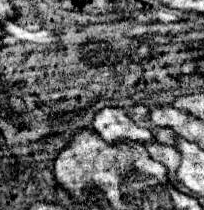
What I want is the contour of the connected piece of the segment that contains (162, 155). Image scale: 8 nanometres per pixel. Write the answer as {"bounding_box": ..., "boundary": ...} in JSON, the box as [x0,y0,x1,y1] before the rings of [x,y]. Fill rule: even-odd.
{"bounding_box":[146,142,184,190],"boundary":[[[158,142],[146,144],[146,150],[150,152],[150,156],[152,156],[154,160],[162,162],[162,164],[168,168],[170,180],[174,182],[174,186],[176,186],[178,190],[182,190],[184,186],[176,180],[176,170],[178,170],[178,166],[180,166],[180,152],[178,152],[176,148],[172,148],[172,146],[164,146],[164,144],[158,144]]]}

